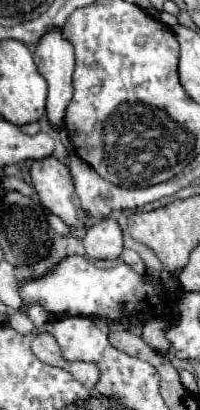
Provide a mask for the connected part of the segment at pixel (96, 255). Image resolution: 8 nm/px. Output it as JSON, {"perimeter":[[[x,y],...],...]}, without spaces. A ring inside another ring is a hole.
{"perimeter":[[[111,217],[89,227],[83,243],[89,259],[115,261],[123,253],[123,233],[117,221]]]}

